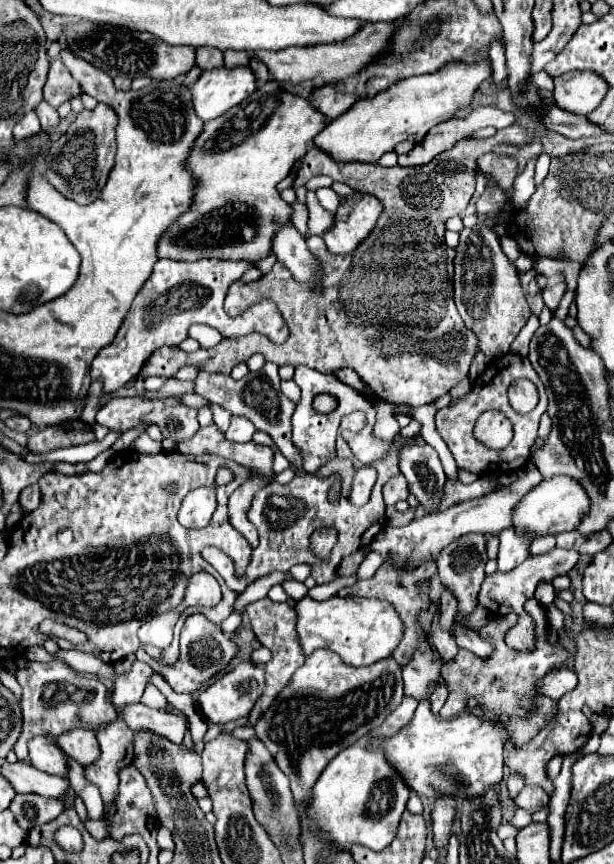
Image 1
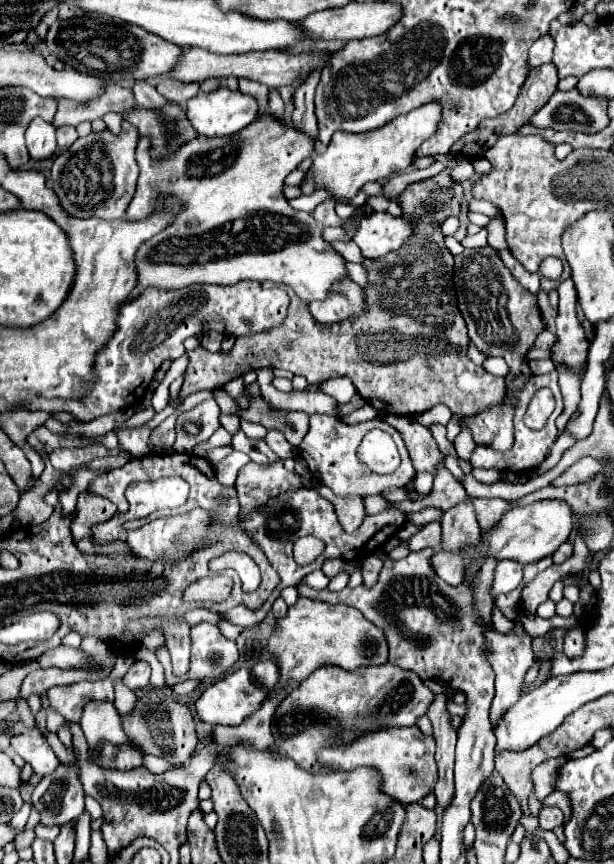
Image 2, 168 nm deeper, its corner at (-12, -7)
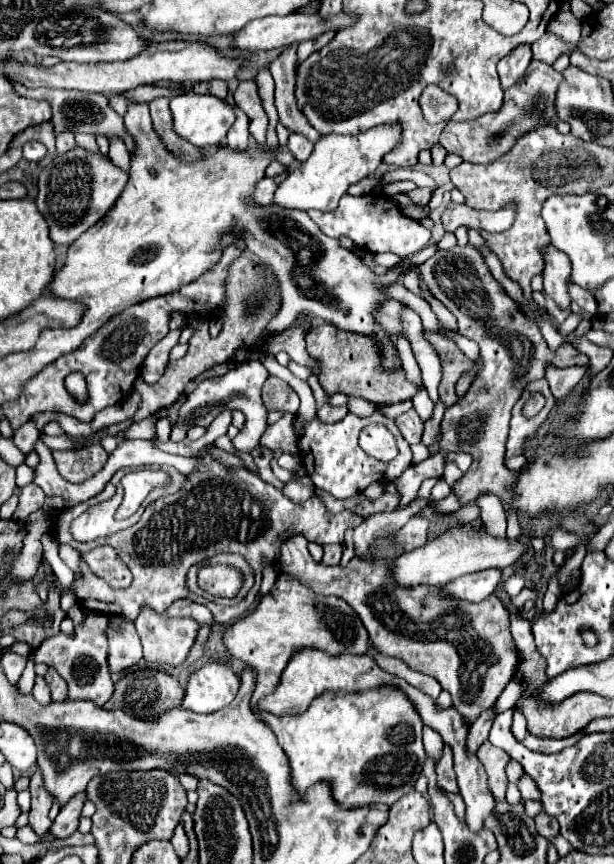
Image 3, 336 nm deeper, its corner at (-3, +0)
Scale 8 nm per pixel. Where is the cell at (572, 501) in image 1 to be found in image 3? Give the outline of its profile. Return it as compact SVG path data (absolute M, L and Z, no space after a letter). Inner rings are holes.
M480 520L470 522L468 526L458 526L454 530L448 530L446 534L440 534L432 540L428 540L422 548L416 548L408 554L402 554L396 558L394 564L394 576L402 586L418 586L418 584L448 584L450 580L480 572L486 568L506 568L516 564L530 548L530 536L522 532L518 538L498 538L492 536L486 526Z

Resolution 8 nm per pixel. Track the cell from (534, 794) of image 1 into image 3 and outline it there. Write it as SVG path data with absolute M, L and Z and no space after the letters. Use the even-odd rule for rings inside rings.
M540 812L540 814L534 818L534 822L536 822L538 834L542 834L544 838L552 838L552 836L556 836L558 830L560 830L558 820L556 820L554 816L546 814L546 812Z

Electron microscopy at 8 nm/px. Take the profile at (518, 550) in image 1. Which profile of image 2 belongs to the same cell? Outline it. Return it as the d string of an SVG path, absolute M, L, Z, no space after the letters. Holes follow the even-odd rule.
M499 561L495 567L495 577L491 585L491 595L497 597L501 593L513 591L523 581L523 565L515 561Z

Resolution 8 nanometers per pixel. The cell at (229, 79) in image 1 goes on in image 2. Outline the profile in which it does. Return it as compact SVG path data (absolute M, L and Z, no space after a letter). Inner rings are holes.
M221 87L213 93L199 93L197 97L187 101L187 119L199 137L225 137L231 133L239 133L257 119L257 101L251 95L243 95L241 91L231 91Z

